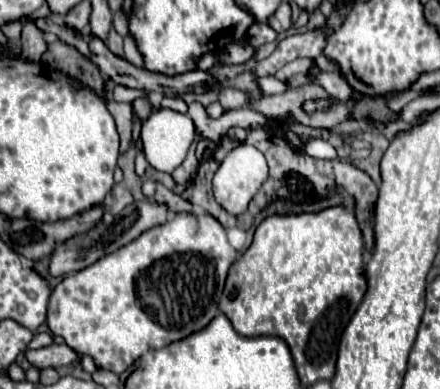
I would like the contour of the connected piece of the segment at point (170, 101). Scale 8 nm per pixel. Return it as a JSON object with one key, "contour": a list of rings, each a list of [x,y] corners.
{"contour":[[[165,94],[165,96],[161,98],[161,106],[163,106],[163,108],[177,110],[177,112],[181,112],[181,114],[187,112],[187,104],[185,104],[185,100],[179,98],[179,96],[167,96],[167,94]]]}

